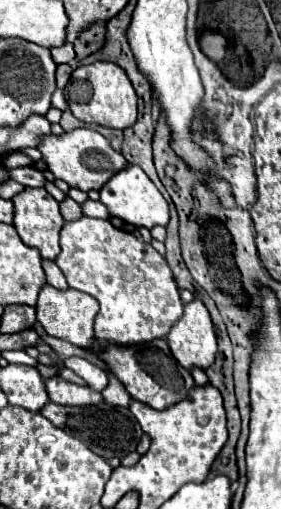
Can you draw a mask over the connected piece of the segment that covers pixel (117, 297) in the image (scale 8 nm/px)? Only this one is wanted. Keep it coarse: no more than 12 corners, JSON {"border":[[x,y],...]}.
{"border":[[109,220],[61,230],[55,262],[99,302],[95,340],[165,338],[183,314],[165,258]]}

